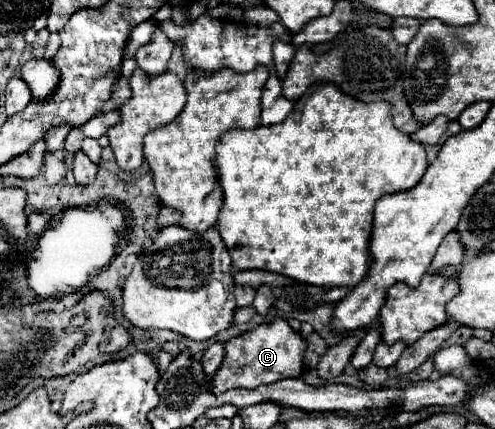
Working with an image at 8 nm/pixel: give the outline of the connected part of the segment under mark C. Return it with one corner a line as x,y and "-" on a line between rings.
275,319
269,325
229,339
225,345
225,359
213,377
213,393
221,395
229,389
255,389
287,377
299,377
303,371
303,353
307,349
305,339
295,333
285,319

